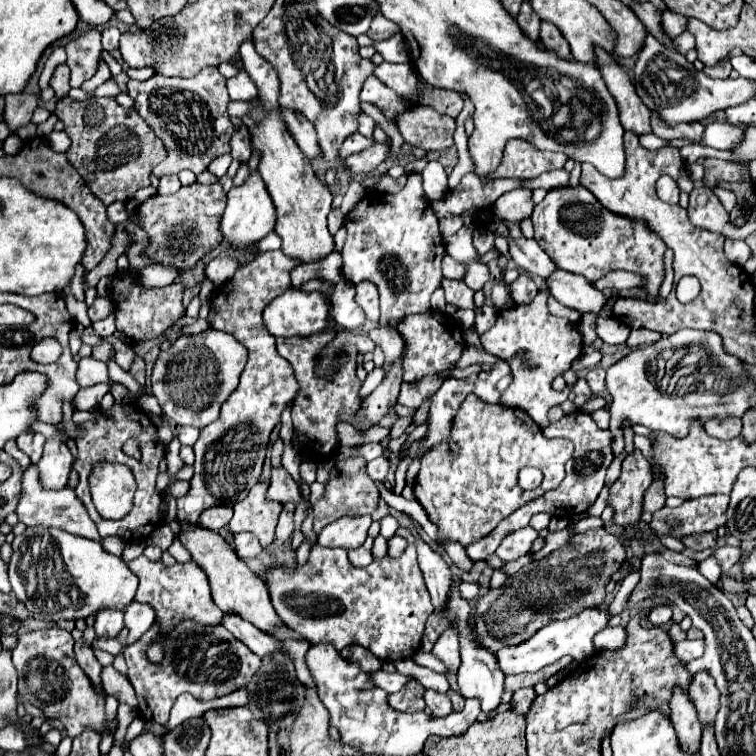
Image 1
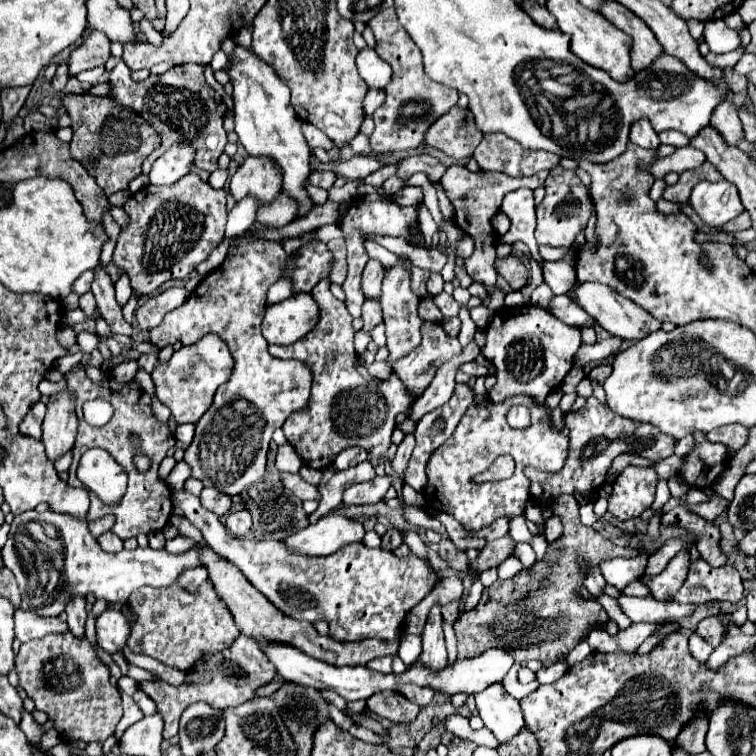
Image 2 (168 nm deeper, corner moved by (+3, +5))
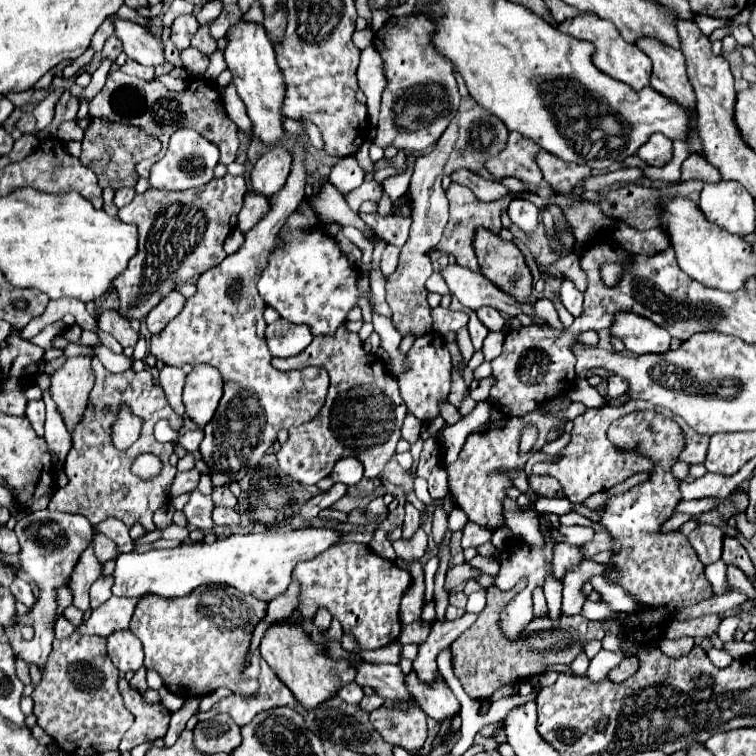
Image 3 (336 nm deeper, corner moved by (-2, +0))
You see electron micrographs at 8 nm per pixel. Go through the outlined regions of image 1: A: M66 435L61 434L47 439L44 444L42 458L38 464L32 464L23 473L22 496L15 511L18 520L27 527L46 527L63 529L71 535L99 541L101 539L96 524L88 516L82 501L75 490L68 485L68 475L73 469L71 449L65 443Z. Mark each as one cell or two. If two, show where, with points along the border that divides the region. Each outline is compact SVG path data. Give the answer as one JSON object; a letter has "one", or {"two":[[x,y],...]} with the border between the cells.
{"A":{"two":[[36,464],[38,482],[43,488],[60,490],[66,486]]}}

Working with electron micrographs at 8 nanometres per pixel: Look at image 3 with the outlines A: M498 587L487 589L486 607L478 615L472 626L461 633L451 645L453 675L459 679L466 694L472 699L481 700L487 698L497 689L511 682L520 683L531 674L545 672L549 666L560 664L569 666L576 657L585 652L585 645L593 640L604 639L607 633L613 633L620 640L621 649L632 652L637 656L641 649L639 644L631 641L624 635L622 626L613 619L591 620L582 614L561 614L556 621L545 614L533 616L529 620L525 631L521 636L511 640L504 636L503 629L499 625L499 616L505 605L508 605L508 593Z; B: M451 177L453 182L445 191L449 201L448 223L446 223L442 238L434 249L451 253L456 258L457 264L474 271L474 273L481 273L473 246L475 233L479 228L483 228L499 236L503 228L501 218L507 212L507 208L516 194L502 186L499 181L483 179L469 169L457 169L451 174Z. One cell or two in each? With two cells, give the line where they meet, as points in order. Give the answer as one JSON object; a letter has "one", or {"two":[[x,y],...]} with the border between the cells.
{"A":"one","B":{"two":[[452,182],[466,186],[480,200],[485,201],[495,200],[511,192]]}}

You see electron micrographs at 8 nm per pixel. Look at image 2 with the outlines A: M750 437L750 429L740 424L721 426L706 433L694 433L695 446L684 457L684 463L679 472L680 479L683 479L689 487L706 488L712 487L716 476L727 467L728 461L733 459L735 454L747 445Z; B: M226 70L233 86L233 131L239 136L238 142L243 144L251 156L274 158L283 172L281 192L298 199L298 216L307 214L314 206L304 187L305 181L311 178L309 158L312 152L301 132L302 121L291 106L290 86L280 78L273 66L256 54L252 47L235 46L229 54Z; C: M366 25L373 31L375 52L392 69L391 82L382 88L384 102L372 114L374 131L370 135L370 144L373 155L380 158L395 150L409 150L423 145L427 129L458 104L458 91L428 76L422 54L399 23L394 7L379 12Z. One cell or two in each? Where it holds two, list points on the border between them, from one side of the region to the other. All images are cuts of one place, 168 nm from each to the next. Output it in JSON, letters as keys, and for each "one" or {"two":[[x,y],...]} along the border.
{"A":{"two":[[706,433],[705,436],[709,441],[718,442],[725,447],[729,459]]},"B":"one","C":"one"}

